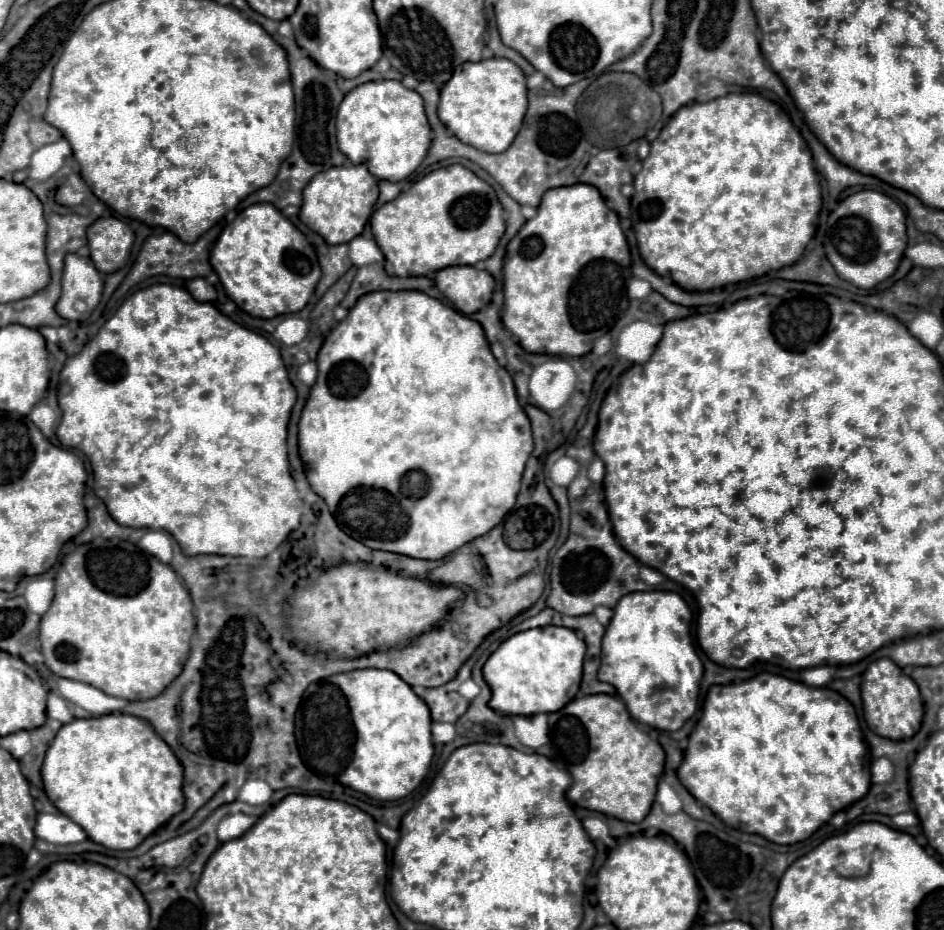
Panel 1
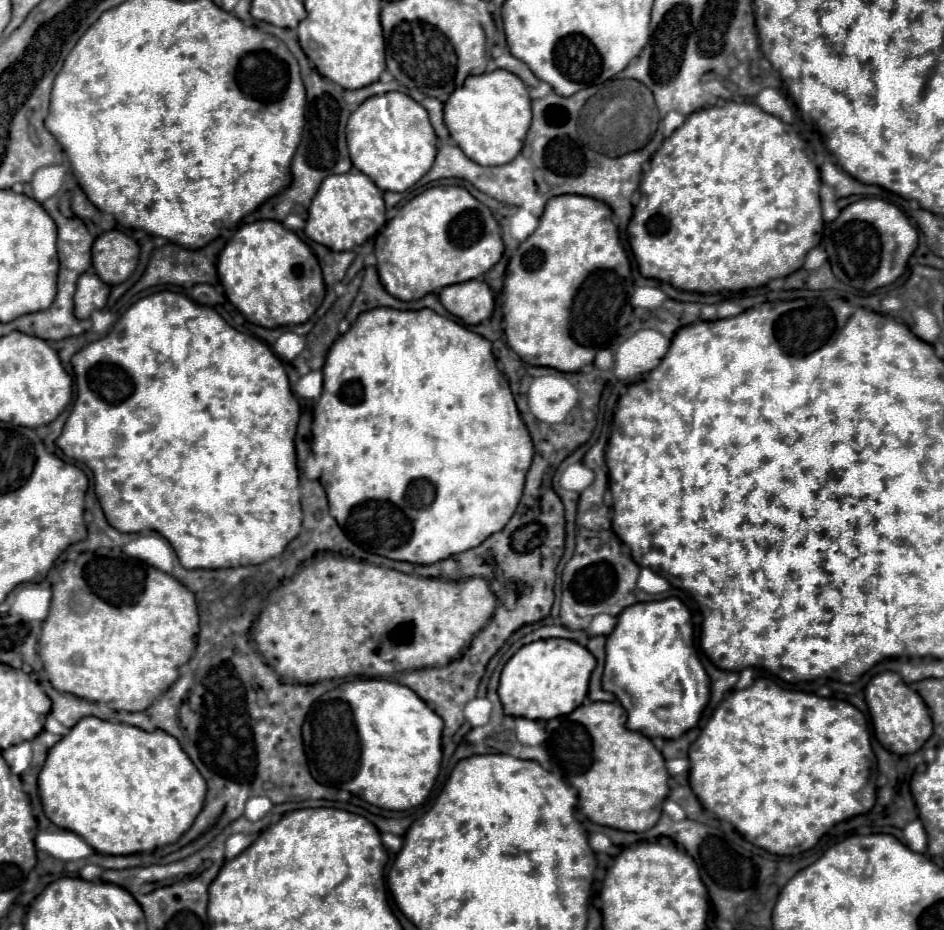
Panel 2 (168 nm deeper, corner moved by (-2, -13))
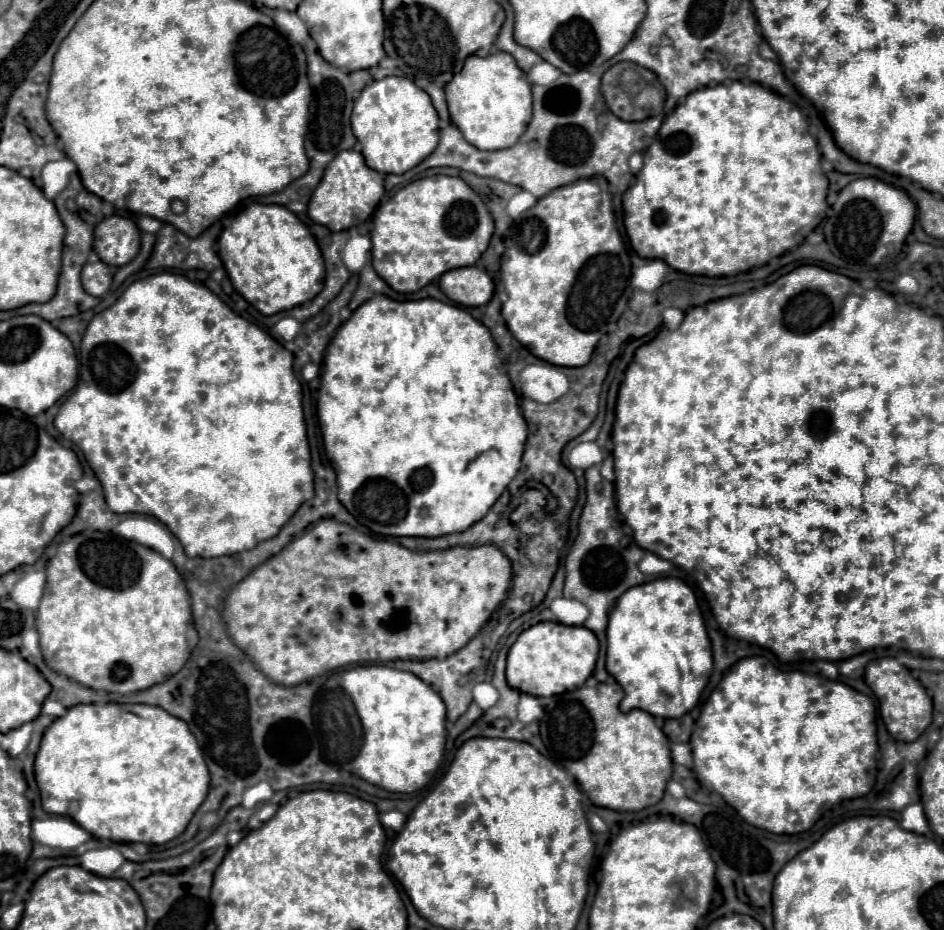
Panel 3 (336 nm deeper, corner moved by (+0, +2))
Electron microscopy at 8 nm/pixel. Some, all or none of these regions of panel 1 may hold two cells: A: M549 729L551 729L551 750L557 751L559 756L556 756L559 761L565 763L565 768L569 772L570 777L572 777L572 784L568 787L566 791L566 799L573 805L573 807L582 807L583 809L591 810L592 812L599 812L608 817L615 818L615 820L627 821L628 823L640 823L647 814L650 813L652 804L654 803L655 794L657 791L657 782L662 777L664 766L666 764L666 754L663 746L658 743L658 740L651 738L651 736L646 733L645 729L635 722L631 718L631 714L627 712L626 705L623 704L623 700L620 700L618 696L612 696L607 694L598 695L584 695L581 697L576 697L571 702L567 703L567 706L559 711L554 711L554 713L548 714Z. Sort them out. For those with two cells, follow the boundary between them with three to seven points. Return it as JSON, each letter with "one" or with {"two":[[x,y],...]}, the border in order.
{"A":"one"}

